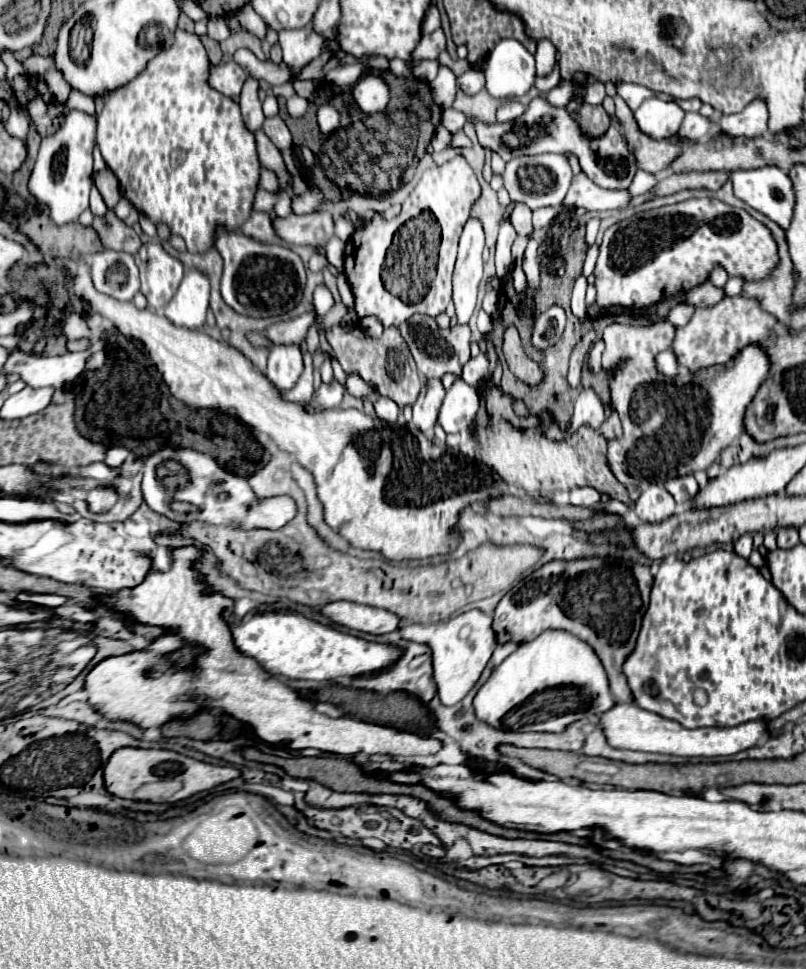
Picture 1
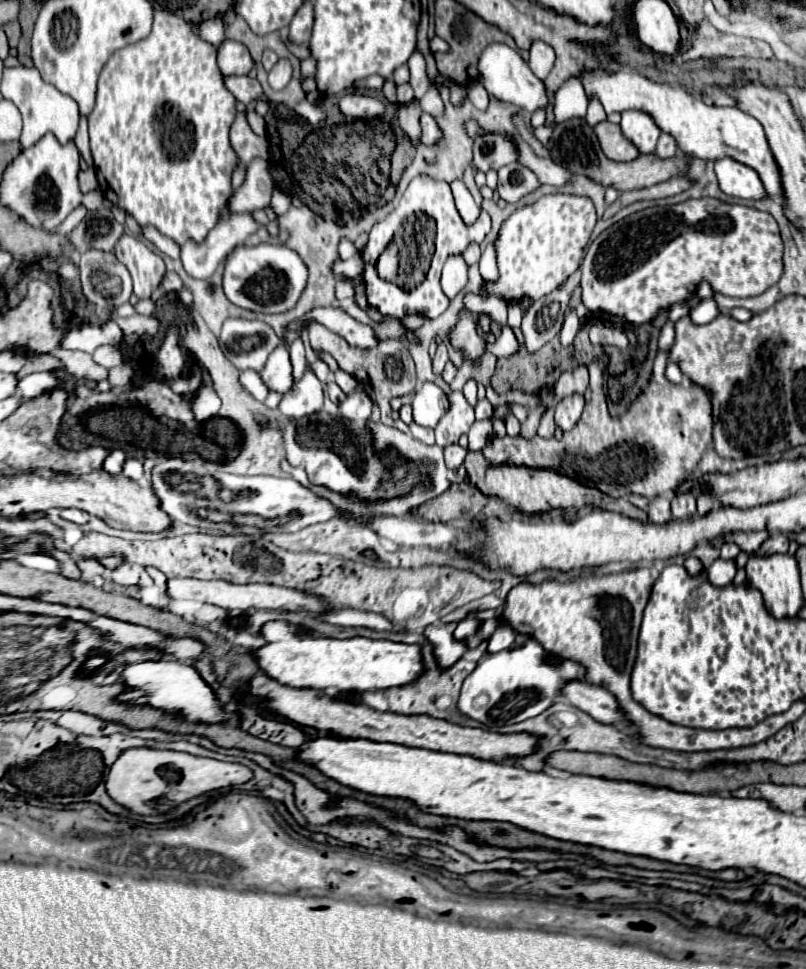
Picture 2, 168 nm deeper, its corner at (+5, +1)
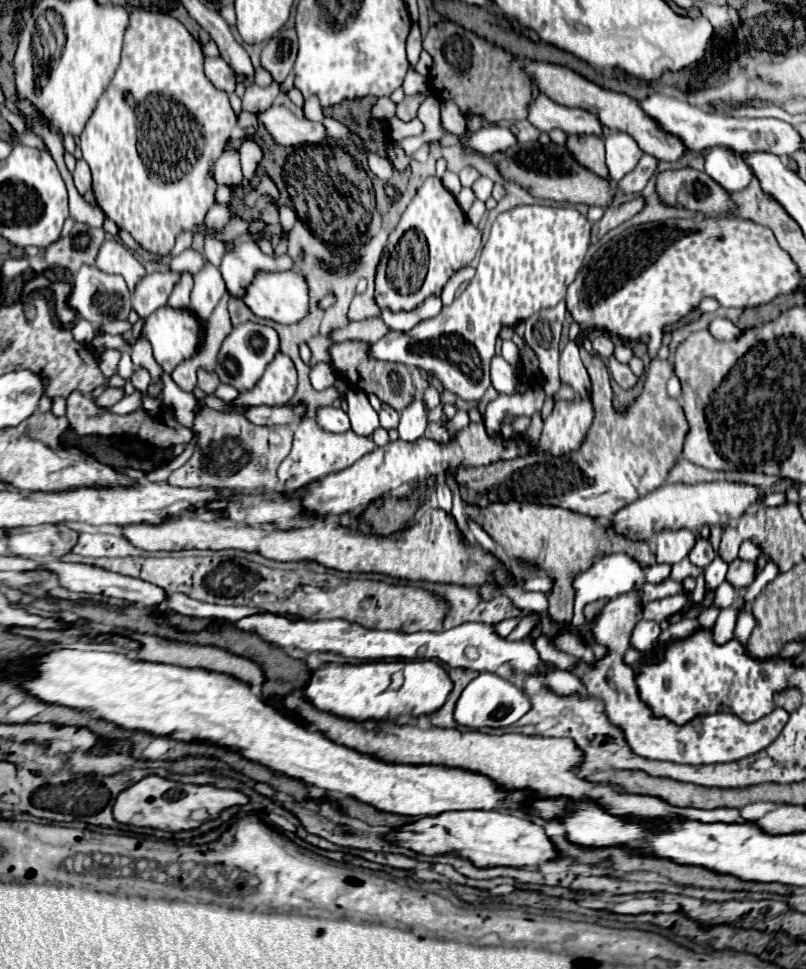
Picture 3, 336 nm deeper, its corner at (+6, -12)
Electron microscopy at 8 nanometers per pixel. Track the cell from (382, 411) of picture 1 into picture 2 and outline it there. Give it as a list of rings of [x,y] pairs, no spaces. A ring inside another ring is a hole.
[[[362,391],[346,395],[346,399],[340,403],[340,413],[346,419],[352,419],[352,421],[366,421],[366,419],[370,419],[370,411],[372,411],[372,401]]]

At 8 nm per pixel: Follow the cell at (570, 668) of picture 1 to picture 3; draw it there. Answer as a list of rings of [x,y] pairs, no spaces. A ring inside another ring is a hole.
[[[481,672],[475,680],[471,680],[465,690],[461,692],[457,706],[455,706],[455,720],[461,726],[479,730],[479,728],[505,728],[515,724],[521,716],[525,716],[531,710],[531,702],[527,694],[517,688],[513,682],[491,674],[491,672]]]

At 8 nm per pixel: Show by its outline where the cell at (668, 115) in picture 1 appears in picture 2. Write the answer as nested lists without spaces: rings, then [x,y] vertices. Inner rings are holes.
[[[624,111],[620,129],[642,155],[652,153],[656,147],[656,139],[660,137],[660,131],[656,131],[656,123],[652,123],[652,119],[648,119],[648,115],[644,115],[642,111]]]

